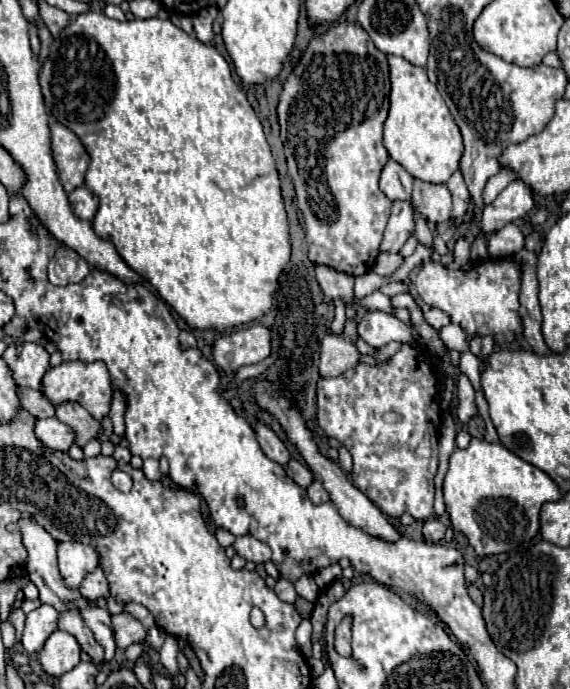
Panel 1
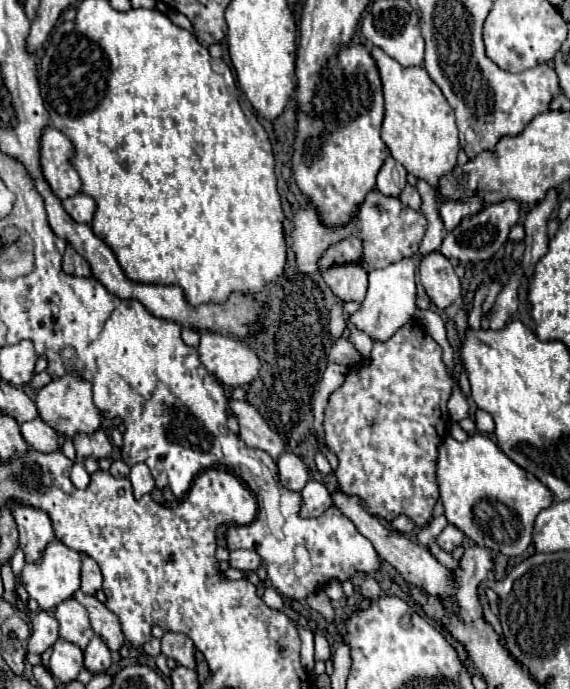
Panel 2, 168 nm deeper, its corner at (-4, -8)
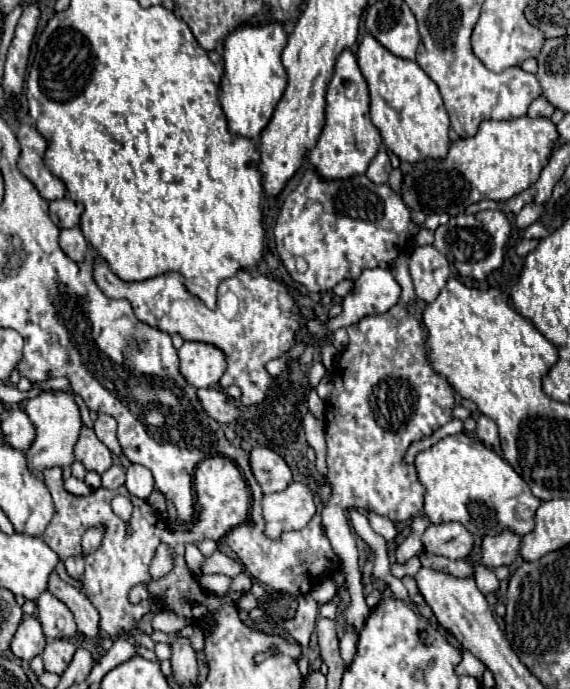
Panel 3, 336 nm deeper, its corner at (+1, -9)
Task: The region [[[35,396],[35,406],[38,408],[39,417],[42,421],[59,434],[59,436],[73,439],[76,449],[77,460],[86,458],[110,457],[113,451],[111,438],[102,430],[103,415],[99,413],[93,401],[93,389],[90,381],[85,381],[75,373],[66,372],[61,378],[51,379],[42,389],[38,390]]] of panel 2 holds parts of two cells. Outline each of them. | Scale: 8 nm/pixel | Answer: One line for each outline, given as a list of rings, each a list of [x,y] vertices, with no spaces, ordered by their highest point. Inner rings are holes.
[[[66,372],[61,378],[51,379],[35,396],[35,406],[38,408],[42,421],[59,434],[73,439],[75,434],[93,433],[101,430],[103,415],[99,413],[93,401],[93,389],[90,381],[85,381],[75,373]]]
[[[96,430],[93,433],[79,433],[73,437],[74,449],[76,449],[77,460],[86,460],[86,458],[101,458],[110,457],[113,451],[111,438],[107,436],[104,430]]]

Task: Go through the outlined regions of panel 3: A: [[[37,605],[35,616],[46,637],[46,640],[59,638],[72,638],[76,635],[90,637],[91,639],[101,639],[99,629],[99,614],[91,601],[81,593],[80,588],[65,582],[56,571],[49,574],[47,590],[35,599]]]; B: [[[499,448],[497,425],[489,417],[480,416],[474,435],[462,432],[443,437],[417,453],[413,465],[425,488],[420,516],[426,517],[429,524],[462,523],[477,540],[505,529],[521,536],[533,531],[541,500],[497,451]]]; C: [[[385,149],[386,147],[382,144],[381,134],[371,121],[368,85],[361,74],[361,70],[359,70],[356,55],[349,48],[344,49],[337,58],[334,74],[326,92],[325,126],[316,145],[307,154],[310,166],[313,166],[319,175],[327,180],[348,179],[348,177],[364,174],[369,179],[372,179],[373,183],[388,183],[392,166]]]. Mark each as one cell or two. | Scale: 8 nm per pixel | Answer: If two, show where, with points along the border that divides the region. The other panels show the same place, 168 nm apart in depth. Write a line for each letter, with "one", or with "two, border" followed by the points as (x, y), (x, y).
A: two, border (47, 590), (73, 615), (78, 634)
B: two, border (474, 435), (486, 445), (497, 449)
C: two, border (382, 144), (365, 167), (364, 174)

